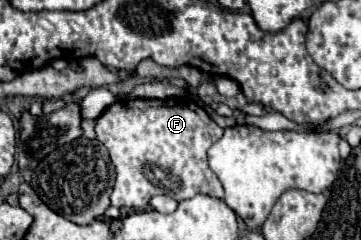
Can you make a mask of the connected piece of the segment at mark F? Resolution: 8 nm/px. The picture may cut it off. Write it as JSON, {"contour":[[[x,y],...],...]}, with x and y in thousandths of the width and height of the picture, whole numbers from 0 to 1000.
{"contour":[[[457,408],[457,417],[330,417],[307,433],[269,500],[269,583],[291,600],[319,692],[319,775],[307,800],[307,858],[407,875],[429,808],[457,808],[485,833],[518,833],[540,808],[568,808],[618,833],[618,783],[573,692],[573,625],[618,567],[579,475],[535,408]]]}

